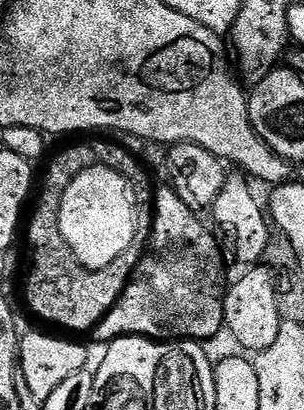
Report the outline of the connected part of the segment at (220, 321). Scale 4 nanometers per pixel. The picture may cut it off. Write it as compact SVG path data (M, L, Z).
M172 185L156 187L152 211L153 230L145 254L134 268L127 288L121 293L121 299L103 316L103 320L94 326L91 337L97 342L108 344L116 338L132 336L134 338L152 338L158 342L180 342L192 340L204 343L205 338L213 338L225 330L225 269L227 263L218 235L201 223L202 215L192 210L174 192Z

